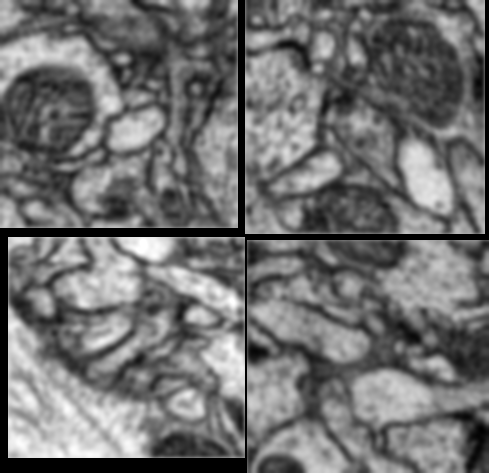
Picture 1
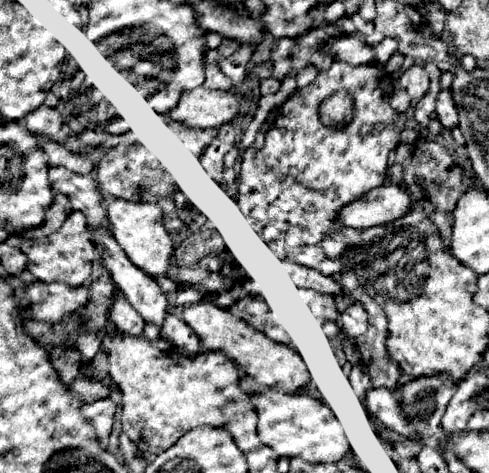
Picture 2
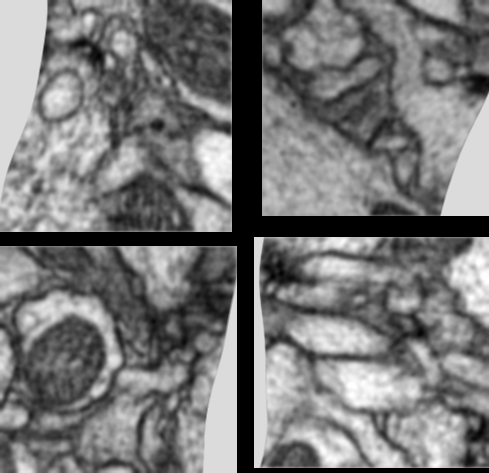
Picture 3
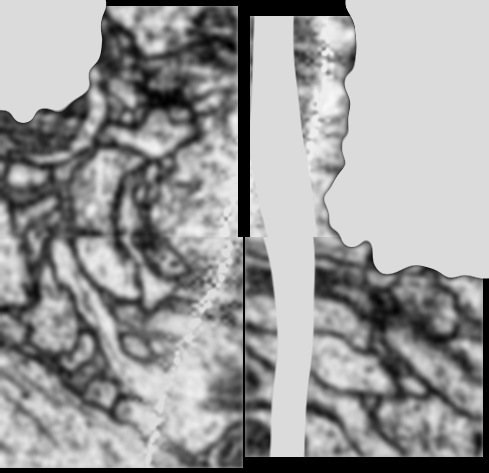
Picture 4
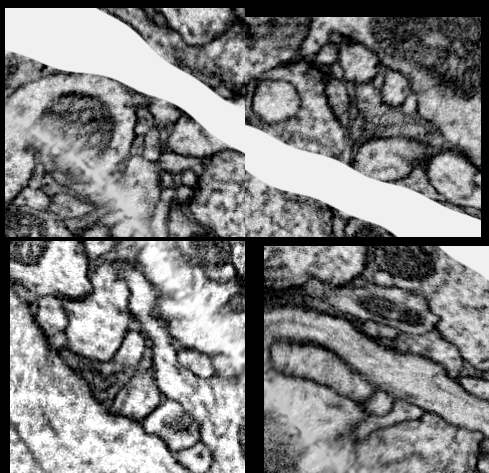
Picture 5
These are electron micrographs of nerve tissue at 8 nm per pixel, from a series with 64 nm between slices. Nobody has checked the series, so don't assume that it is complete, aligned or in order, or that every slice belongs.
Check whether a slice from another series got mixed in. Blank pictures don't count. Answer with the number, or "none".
none

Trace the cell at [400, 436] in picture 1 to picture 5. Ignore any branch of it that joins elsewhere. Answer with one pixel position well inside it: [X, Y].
[434, 462]

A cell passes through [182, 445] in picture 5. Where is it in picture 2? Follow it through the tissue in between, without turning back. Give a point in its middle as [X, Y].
[81, 387]

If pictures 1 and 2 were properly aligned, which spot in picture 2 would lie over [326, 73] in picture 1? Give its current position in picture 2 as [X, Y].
[410, 110]

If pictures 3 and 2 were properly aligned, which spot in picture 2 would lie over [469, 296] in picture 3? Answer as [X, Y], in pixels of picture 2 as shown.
[404, 343]

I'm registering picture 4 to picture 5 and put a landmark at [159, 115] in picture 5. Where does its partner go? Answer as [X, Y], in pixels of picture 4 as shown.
[129, 105]

